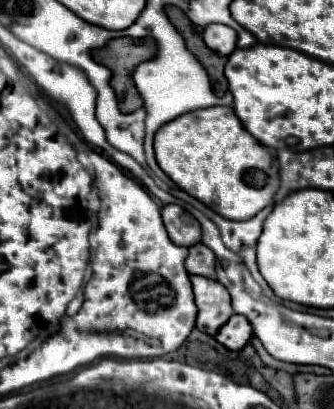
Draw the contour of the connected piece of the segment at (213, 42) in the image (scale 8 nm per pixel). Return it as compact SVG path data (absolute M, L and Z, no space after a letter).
M208 25L204 29L204 43L220 55L230 55L236 49L236 33L228 25Z

